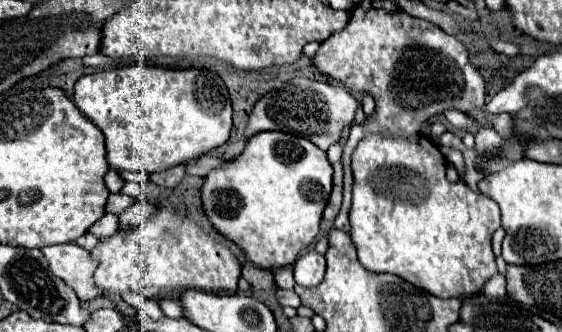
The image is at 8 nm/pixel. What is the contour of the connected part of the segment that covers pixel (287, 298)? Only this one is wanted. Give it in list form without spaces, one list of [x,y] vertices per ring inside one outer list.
[[[277,289],[275,299],[279,301],[279,305],[289,305],[289,307],[295,307],[295,309],[301,305],[299,297],[293,291],[285,291],[285,289]]]

